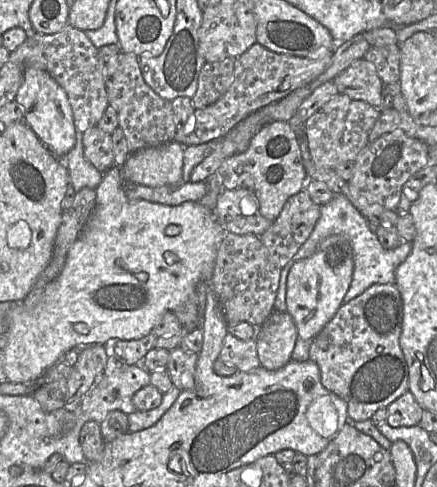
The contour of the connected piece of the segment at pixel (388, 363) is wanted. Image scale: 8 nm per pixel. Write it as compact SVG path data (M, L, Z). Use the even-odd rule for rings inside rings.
M373 284L348 303L343 303L321 332L310 341L309 360L318 365L323 386L347 403L349 422L370 420L378 409L387 408L409 391L408 366L400 347L402 321L403 301L397 286Z

